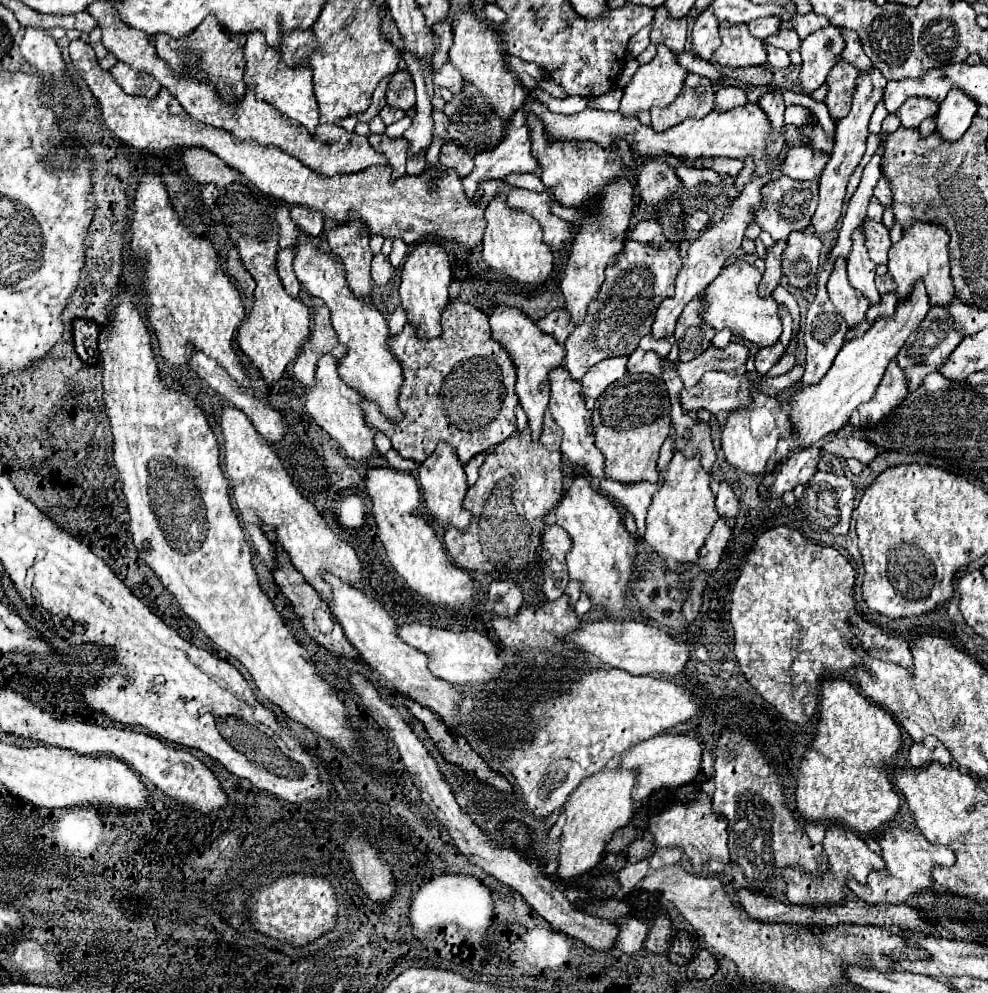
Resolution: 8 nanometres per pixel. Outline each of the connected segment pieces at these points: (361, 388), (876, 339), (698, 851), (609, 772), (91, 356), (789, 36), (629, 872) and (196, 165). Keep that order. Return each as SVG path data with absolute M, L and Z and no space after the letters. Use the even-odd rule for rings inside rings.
M301 238L297 244L297 258L295 258L295 274L305 286L305 290L321 298L329 310L331 310L331 322L339 336L339 342L347 346L347 356L339 360L339 376L343 382L347 382L351 388L355 388L365 400L377 404L381 412L391 422L401 422L403 412L399 408L399 392L403 386L403 370L399 360L389 350L389 326L387 320L381 316L381 312L375 306L369 306L361 300L357 300L347 286L345 268L333 254L325 254L317 248L313 248L305 238Z
M917 284L915 290L911 292L909 300L899 304L893 318L879 318L869 328L869 332L865 336L845 342L843 348L839 350L839 354L835 356L833 366L821 378L821 382L799 390L791 398L791 406L793 406L791 424L795 428L795 434L791 440L779 440L775 460L787 460L787 456L791 456L791 452L799 446L817 444L829 432L839 430L851 418L853 410L859 404L871 400L873 394L877 392L877 386L879 386L889 362L897 356L899 348L905 344L909 334L917 330L917 326L923 322L927 312L929 312L927 292L925 292L923 284Z
M693 780L687 786L681 786L677 790L661 790L661 792L657 792L655 798L649 798L651 806L655 806L655 812L649 818L649 832L655 836L655 842L653 842L655 848L679 848L691 860L695 874L713 876L713 874L723 874L731 862L729 848L727 848L727 820L723 816L719 818L713 812L711 796L701 792L701 784L703 784L701 780Z
M621 766L599 770L587 776L575 792L569 794L565 802L567 822L563 826L563 840L561 840L561 854L559 854L559 876L571 884L573 878L581 876L595 868L601 860L605 842L613 836L613 832L621 826L627 826L633 816L633 800L631 792L637 780L635 770L625 770Z
M75 318L73 320L75 352L87 364L97 364L99 362L99 350L97 350L99 332L101 332L101 326L97 326L95 322L89 322L87 318Z
M781 30L779 34L769 36L765 40L765 44L773 44L773 46L779 46L779 48L783 46L783 50L791 52L791 50L797 50L799 48L801 40L799 40L799 34L795 30Z
M641 860L637 864L631 864L627 862L619 872L617 872L617 880L621 884L621 892L623 894L629 894L633 892L633 888L639 886L639 882L647 876L649 872L649 862L647 860ZM623 886L629 886L629 888L623 888Z
M199 146L183 148L181 158L187 174L199 184L215 182L219 188L223 188L235 182L235 170L229 168L217 154L209 152L207 148L199 148Z

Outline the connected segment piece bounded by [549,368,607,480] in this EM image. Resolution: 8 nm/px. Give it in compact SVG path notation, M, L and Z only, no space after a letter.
M555 368L549 372L549 384L551 384L551 402L549 402L549 412L553 420L561 426L563 430L563 442L561 442L561 452L563 456L579 464L589 476L595 480L607 480L605 476L605 464L603 464L603 454L595 446L593 438L593 424L591 424L591 410L585 406L585 398L581 394L581 382L573 380L565 368Z

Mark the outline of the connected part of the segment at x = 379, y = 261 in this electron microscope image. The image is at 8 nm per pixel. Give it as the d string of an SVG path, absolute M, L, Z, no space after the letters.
M375 254L373 264L371 264L371 278L373 278L373 282L377 286L385 286L391 280L393 272L395 272L395 268L391 266L389 258L385 254Z

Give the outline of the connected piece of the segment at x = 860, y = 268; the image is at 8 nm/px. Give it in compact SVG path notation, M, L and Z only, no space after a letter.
M857 228L857 232L853 234L853 246L851 246L851 254L847 258L847 274L849 274L851 286L857 288L871 304L881 302L881 296L879 296L875 282L873 282L875 264L871 262L869 254L867 254L861 228Z

